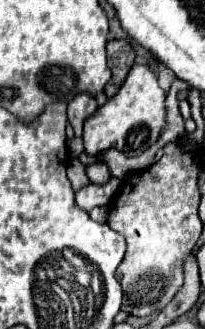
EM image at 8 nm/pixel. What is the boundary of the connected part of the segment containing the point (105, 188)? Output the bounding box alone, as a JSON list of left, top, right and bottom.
[75,179,121,211]

